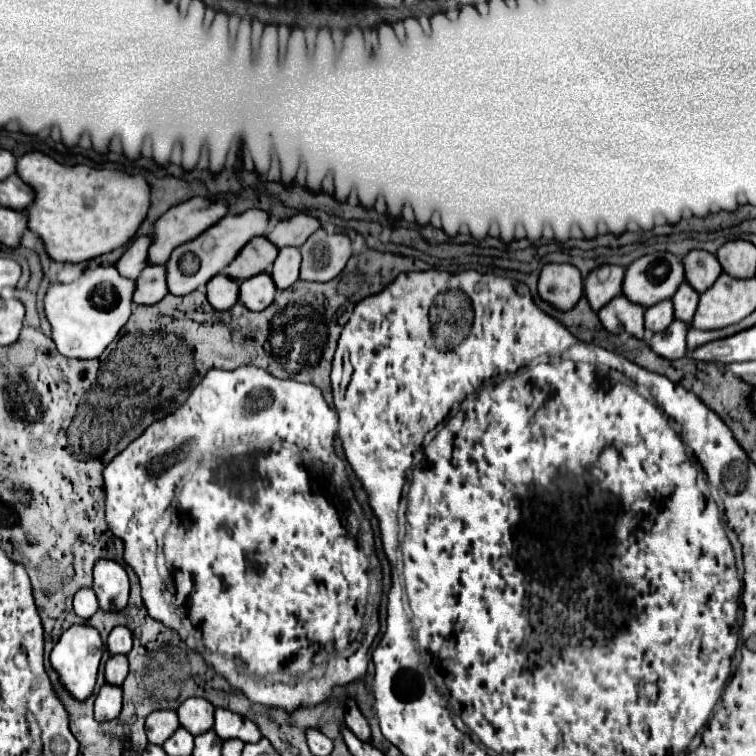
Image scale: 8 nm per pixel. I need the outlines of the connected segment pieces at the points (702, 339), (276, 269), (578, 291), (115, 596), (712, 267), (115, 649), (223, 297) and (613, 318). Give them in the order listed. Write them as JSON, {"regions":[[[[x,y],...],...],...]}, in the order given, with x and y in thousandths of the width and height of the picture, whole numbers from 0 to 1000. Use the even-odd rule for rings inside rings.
{"regions":[[[[913,434],[910,437],[910,463],[921,463],[937,452],[944,452],[944,450],[952,450],[952,447],[960,447],[960,444],[968,444],[968,442],[960,442],[960,439],[926,439],[921,434]]],[[[378,325],[370,331],[360,352],[360,368],[365,370],[368,384],[384,381],[397,368],[397,349],[399,349],[399,336],[394,328]]],[[[722,349],[714,360],[712,386],[714,394],[735,405],[738,410],[751,410],[762,405],[770,392],[770,365],[757,349]]],[[[132,738],[124,746],[124,783],[132,804],[164,804],[169,796],[169,759],[167,751],[153,741]]],[[[913,331],[902,341],[902,349],[907,357],[907,373],[926,389],[937,384],[955,360],[950,341],[934,331]]],[[[153,828],[143,841],[146,865],[169,865],[175,860],[175,833],[167,828]]],[[[288,362],[275,373],[275,397],[286,410],[307,407],[317,394],[317,376],[299,362]]],[[[825,389],[807,397],[794,413],[794,423],[799,434],[810,442],[828,439],[833,444],[849,447],[852,444],[852,407],[847,402],[833,399]]]]}

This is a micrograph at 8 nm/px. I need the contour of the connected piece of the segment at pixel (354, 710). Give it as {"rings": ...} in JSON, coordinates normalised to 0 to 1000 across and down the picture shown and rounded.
{"rings":[[[460,926],[460,931],[458,931],[455,955],[458,955],[458,960],[460,960],[476,979],[489,981],[489,960],[487,960],[487,952],[479,947],[479,942],[474,939],[474,934],[471,934],[468,926]]]}

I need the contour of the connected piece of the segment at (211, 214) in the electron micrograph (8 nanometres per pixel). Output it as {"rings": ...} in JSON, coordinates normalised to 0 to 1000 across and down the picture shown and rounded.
{"rings":[[[257,259],[251,262],[249,267],[241,267],[230,275],[225,275],[206,296],[204,296],[204,304],[201,304],[201,312],[204,312],[204,320],[201,320],[201,328],[196,331],[196,341],[198,341],[198,349],[220,349],[228,331],[235,328],[238,323],[243,320],[251,320],[257,317],[259,312],[265,312],[270,304],[275,304],[278,296],[286,296],[291,288],[296,288],[302,283],[302,267],[299,265],[275,265],[275,262],[267,262],[267,259]]]}

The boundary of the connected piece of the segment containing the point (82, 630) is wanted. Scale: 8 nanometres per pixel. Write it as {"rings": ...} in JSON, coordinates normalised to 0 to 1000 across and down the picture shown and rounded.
{"rings":[[[98,825],[93,828],[77,847],[77,852],[71,854],[69,865],[66,865],[66,876],[74,884],[74,889],[79,892],[79,902],[85,905],[85,910],[101,923],[101,926],[114,926],[127,905],[127,892],[130,892],[130,878],[135,870],[135,844],[132,836],[127,831],[122,831],[119,825]]]}

